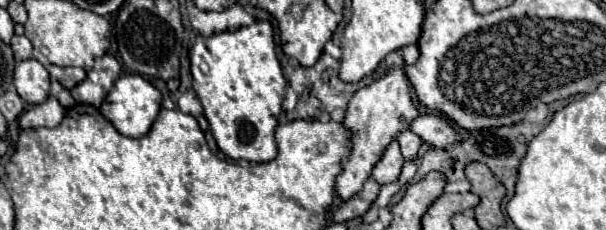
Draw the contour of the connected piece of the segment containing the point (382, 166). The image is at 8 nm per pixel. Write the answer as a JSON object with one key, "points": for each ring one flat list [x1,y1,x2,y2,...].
{"points":[[396,139,390,141,390,145,384,149,380,161,374,165,374,171,372,171,372,177,380,183,380,185,386,185,386,183,392,183,398,179,400,171,402,171,402,163,404,163,404,157,400,153,400,145]]}

